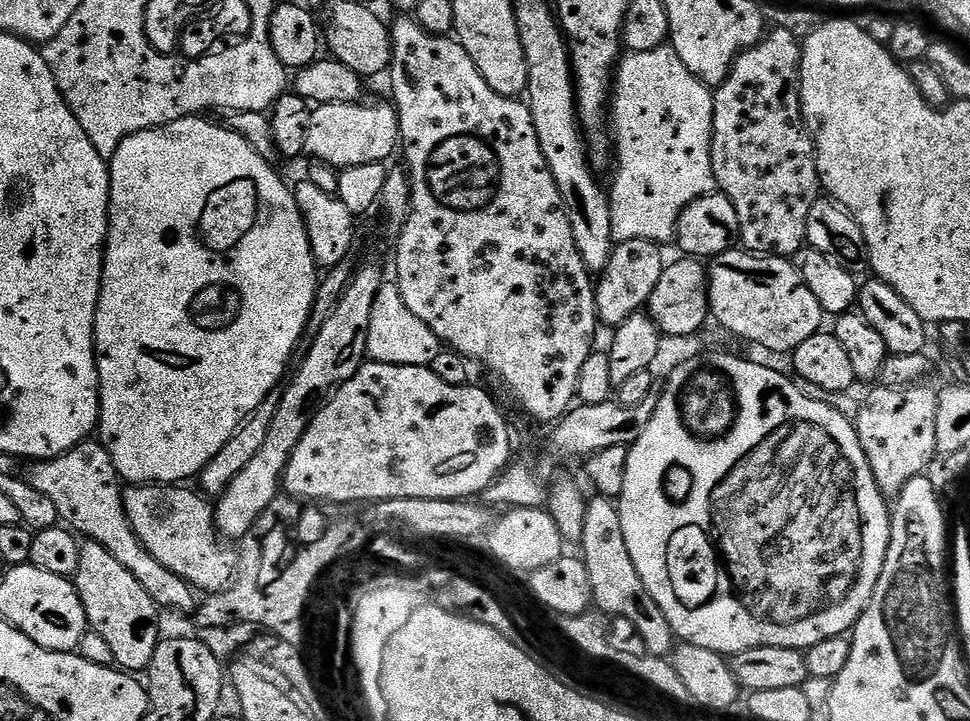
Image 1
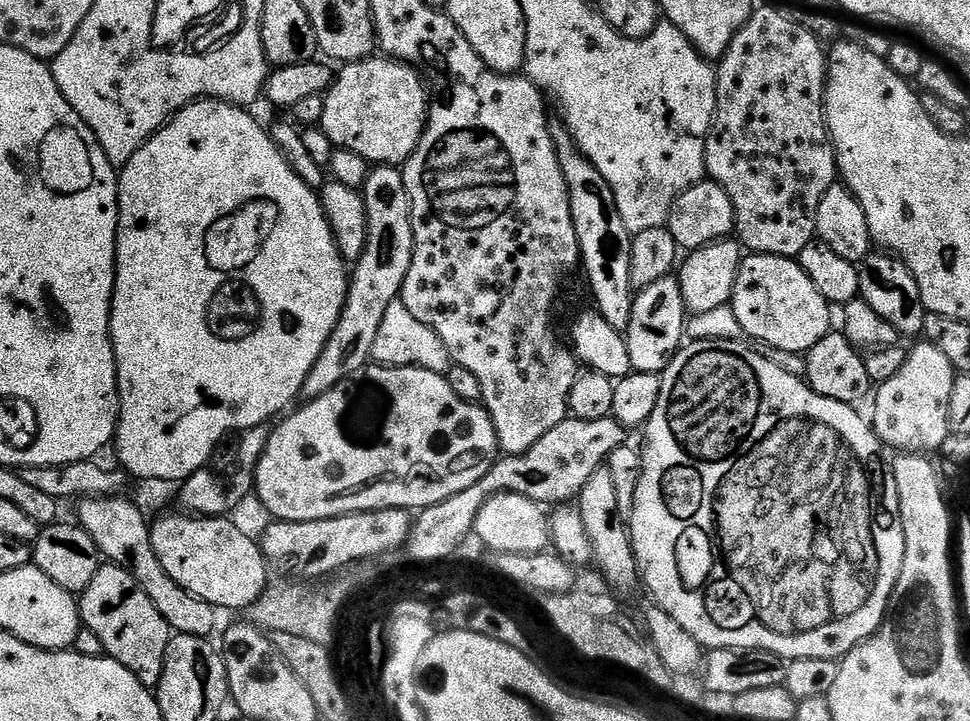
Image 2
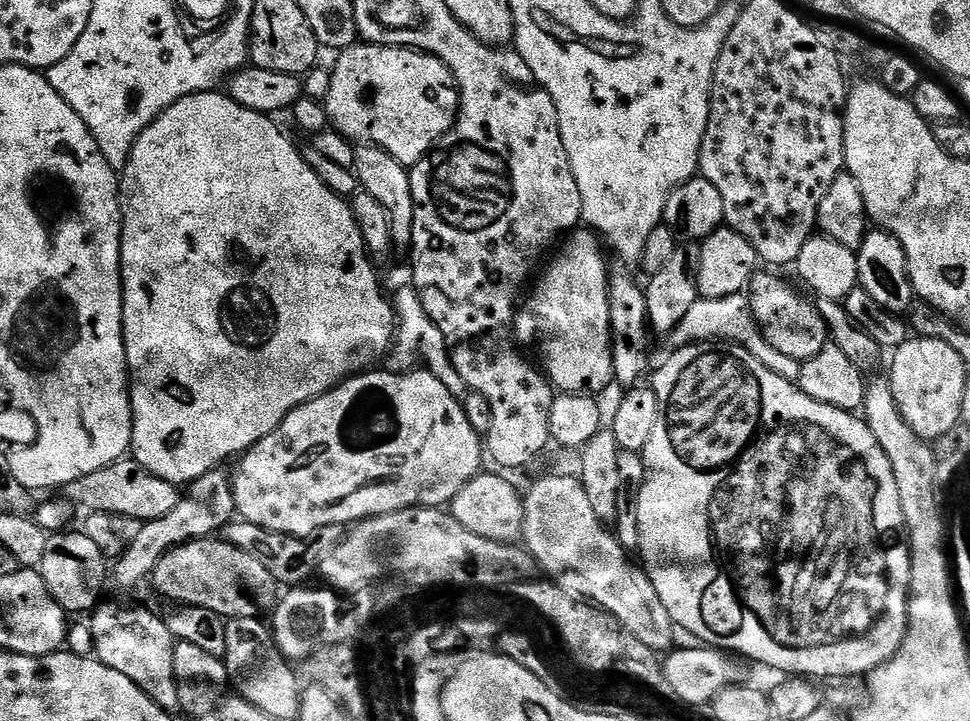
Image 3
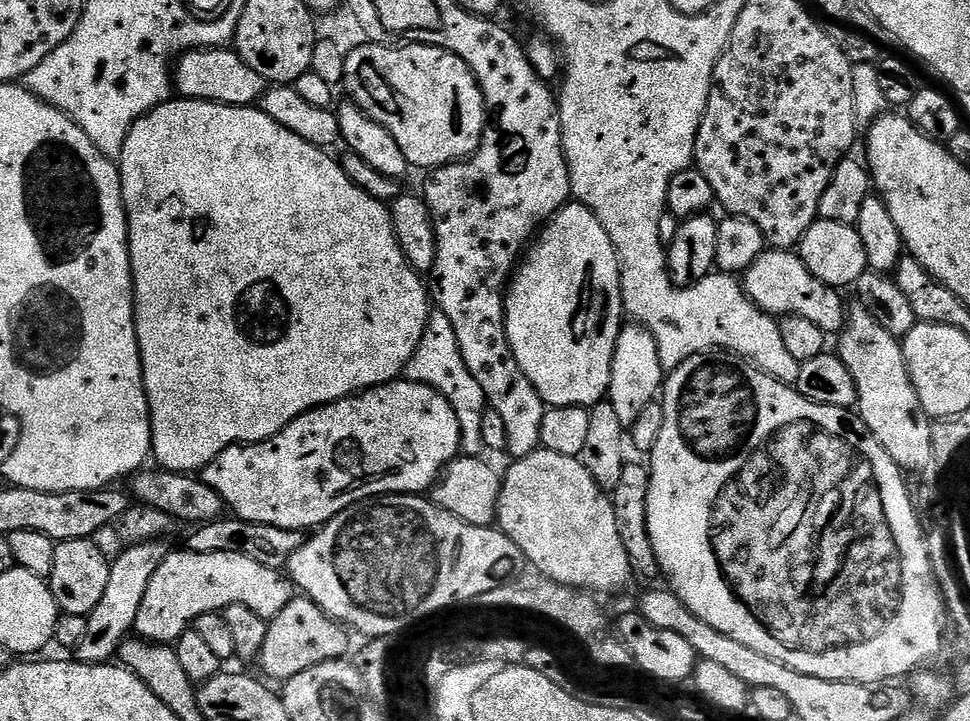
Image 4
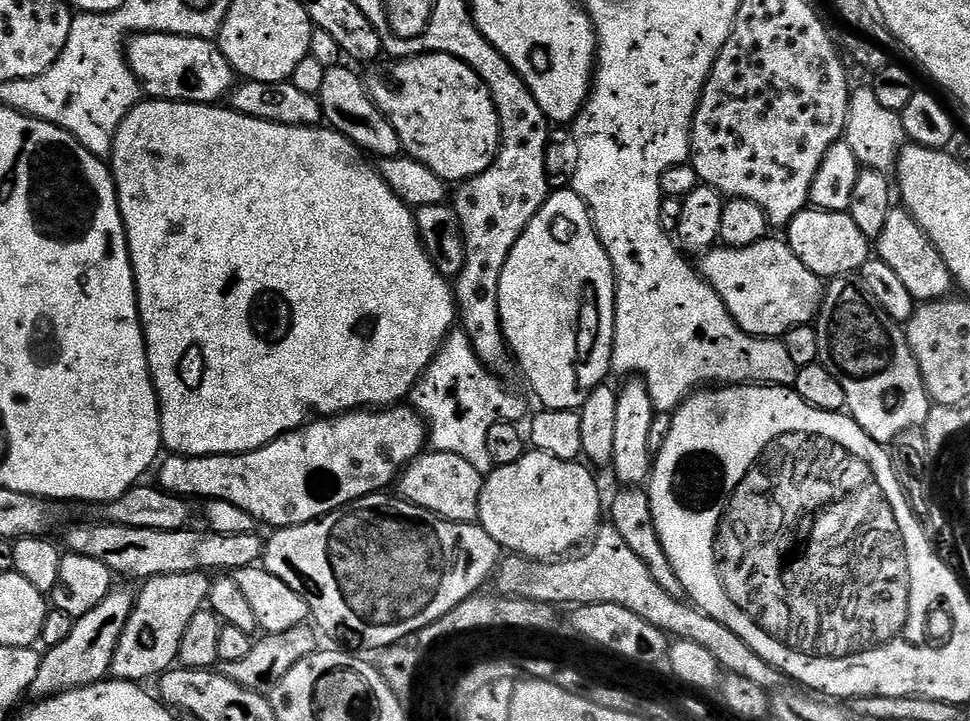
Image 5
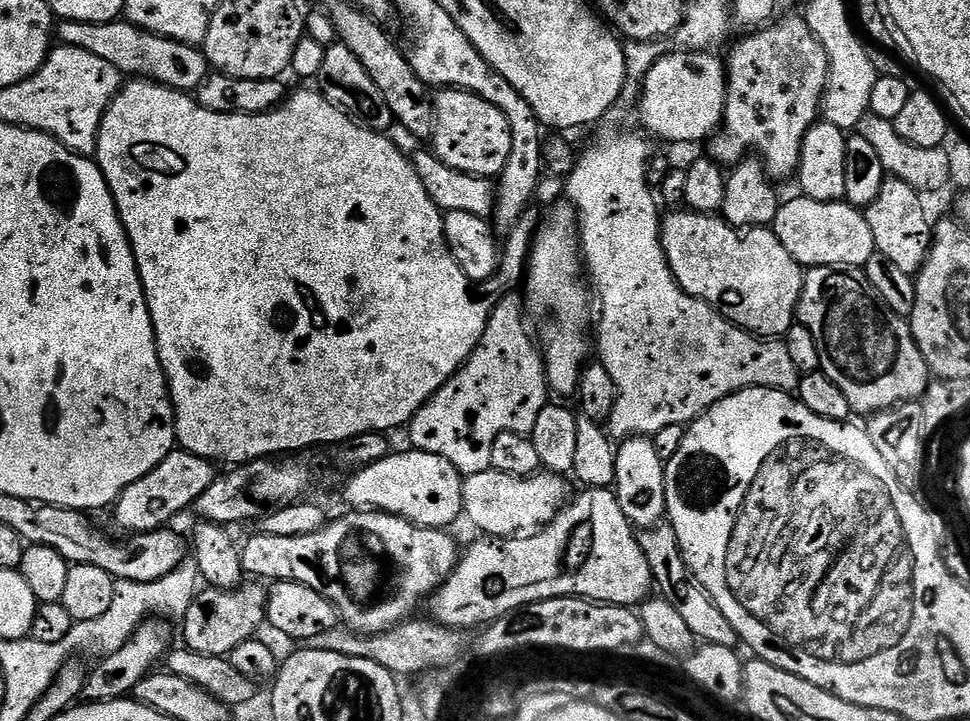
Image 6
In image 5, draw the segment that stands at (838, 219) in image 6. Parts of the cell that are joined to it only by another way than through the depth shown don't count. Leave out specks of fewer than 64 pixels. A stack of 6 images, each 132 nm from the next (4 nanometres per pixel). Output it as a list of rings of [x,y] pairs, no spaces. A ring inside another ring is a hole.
[[[809,206],[788,223],[786,242],[790,250],[794,250],[798,258],[802,258],[802,266],[821,278],[859,273],[861,266],[870,259],[870,241],[866,234],[862,234],[862,230],[858,230],[858,225],[848,211],[827,212]]]

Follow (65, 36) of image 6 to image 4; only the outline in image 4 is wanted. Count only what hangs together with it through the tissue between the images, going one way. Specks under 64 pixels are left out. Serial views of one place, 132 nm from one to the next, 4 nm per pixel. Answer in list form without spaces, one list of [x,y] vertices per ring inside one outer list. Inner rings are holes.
[[[227,47],[194,48],[174,64],[175,91],[189,100],[208,100],[211,104],[233,104],[235,108],[243,108],[255,105],[265,87],[262,74],[250,70],[240,55]]]

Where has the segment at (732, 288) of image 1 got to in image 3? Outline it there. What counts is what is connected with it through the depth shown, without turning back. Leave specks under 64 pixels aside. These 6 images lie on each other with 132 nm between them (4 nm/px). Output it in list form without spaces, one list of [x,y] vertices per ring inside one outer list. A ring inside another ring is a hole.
[[[763,270],[757,271],[750,281],[746,295],[759,331],[773,352],[786,354],[788,360],[803,362],[830,343],[828,328],[820,317],[819,307],[811,299],[800,300],[799,294],[782,277],[771,276]]]

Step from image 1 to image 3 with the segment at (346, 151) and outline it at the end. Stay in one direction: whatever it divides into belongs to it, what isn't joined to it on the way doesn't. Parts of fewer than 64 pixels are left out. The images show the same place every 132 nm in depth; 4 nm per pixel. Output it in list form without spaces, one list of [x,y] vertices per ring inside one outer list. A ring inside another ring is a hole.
[[[367,42],[354,43],[349,48],[343,49],[337,56],[340,57],[336,60],[336,68],[331,69],[330,90],[322,103],[328,112],[329,125],[343,136],[347,136],[349,140],[360,144],[372,144],[375,148],[386,150],[386,154],[394,154],[394,158],[398,158],[398,162],[411,166],[418,163],[423,156],[427,156],[452,127],[460,107],[460,89],[456,87],[456,79],[452,77],[451,70],[438,57],[431,56],[428,52],[419,52],[416,48],[399,48],[389,44],[369,44]]]

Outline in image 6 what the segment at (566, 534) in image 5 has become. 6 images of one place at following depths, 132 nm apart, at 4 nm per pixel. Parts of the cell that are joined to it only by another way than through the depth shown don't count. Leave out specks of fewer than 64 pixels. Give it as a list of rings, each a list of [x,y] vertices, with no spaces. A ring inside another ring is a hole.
[[[485,470],[482,474],[463,477],[464,481],[464,516],[474,527],[477,533],[488,538],[511,538],[539,532],[555,518],[569,499],[570,491],[564,485],[565,477],[553,474],[547,470],[541,470],[534,476],[515,476],[514,474],[502,474],[495,470]]]

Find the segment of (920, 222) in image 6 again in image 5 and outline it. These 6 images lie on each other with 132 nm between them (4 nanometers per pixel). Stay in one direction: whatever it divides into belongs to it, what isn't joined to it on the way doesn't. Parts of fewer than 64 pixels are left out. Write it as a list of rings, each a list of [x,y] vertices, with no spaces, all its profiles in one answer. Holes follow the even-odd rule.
[[[893,206],[890,214],[886,214],[886,226],[882,226],[882,234],[874,242],[875,255],[894,275],[906,285],[906,290],[920,304],[929,304],[931,300],[942,300],[953,291],[952,271],[942,262],[942,254],[938,254],[938,246],[930,242],[926,230],[914,222],[914,218],[903,206]]]

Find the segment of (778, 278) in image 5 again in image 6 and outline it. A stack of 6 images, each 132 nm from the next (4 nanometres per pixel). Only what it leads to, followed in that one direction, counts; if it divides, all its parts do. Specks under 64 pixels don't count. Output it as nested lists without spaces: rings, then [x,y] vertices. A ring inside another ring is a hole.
[[[672,210],[663,217],[660,241],[668,259],[670,270],[681,290],[698,296],[716,309],[729,322],[761,338],[784,338],[797,319],[796,307],[802,294],[805,269],[782,246],[771,227],[749,228],[741,231],[716,214],[691,210]]]

